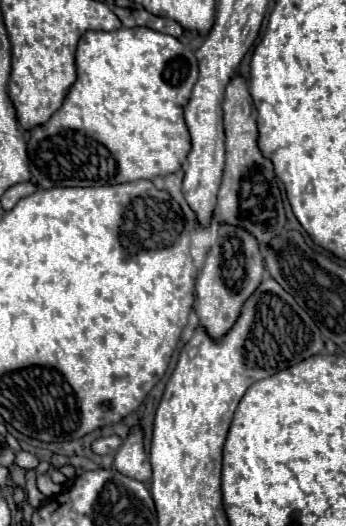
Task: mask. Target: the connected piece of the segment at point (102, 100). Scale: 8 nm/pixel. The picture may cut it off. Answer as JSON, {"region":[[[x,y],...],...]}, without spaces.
{"region":[[[120,28],[114,32],[88,30],[76,48],[76,82],[62,106],[48,122],[30,130],[30,172],[38,186],[98,186],[126,180],[152,180],[174,174],[190,152],[190,134],[184,122],[184,106],[198,80],[198,62],[190,46],[178,38],[150,28]]]}

